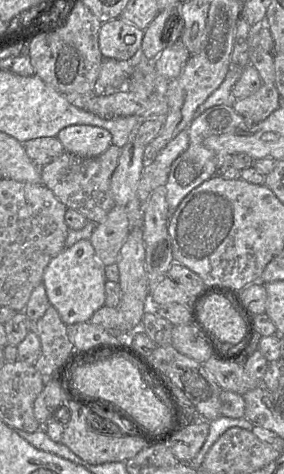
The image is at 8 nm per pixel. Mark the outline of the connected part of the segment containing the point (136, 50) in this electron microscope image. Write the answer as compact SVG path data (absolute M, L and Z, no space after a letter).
M113 19L101 25L99 50L104 59L130 60L139 56L144 30L122 20Z

